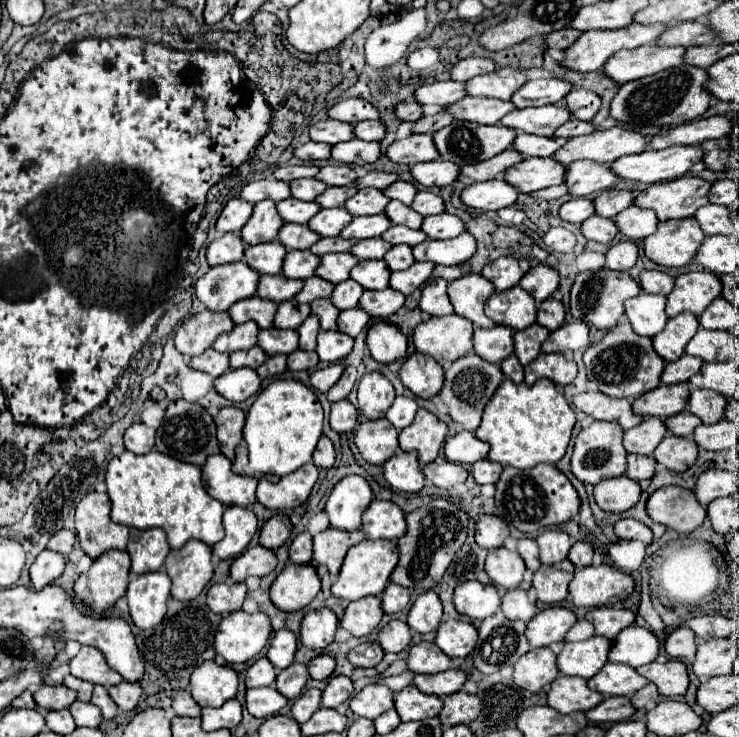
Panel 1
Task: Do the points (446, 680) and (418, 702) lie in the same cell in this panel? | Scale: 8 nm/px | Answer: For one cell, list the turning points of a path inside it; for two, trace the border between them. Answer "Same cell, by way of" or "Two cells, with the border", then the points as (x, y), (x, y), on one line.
Two cells, with the border (413, 684), (415, 684), (423, 693), (437, 695), (437, 697), (441, 697), (441, 699), (443, 700)

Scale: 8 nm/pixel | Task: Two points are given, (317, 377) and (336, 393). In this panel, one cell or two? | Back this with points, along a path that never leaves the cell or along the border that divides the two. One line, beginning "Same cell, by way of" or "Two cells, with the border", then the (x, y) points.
Two cells, with the border (327, 394), (329, 389), (339, 381), (346, 366)

